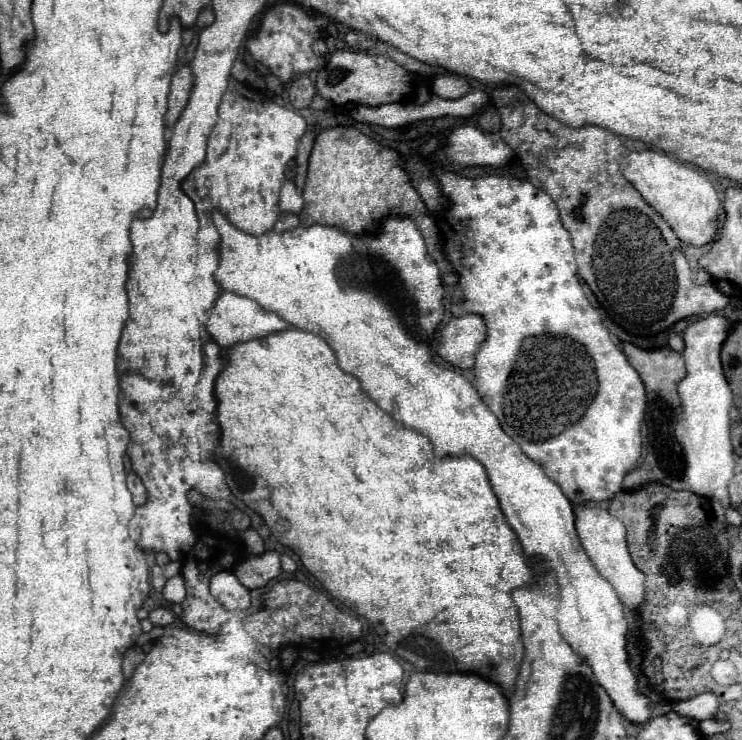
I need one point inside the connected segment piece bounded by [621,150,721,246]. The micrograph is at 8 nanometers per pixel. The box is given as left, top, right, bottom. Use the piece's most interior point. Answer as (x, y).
(687, 201)

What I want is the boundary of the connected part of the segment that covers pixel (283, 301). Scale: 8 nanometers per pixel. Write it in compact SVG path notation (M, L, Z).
M219 210L213 212L212 220L221 234L217 282L223 290L247 296L269 312L275 312L277 316L287 320L291 326L313 332L327 340L327 344L331 344L337 354L341 370L357 376L361 388L387 414L391 414L395 422L427 436L437 456L469 454L487 468L493 492L499 498L509 526L517 532L525 554L535 560L533 570L537 574L553 572L557 578L559 596L555 620L559 626L559 634L573 648L573 652L581 656L587 666L591 666L597 684L607 690L619 714L633 724L645 724L651 718L651 698L643 696L637 690L638 676L629 664L627 620L623 614L623 604L611 584L603 580L603 576L595 570L589 556L585 554L575 530L575 512L571 500L563 494L561 486L545 474L543 466L525 456L519 444L515 444L515 440L503 432L497 416L481 400L475 386L461 372L433 362L427 328L431 328L433 338L435 328L443 318L443 284L439 268L429 256L425 240L415 222L407 216L387 216L381 220L381 226L375 234L365 232L359 236L347 234L337 226L321 224L293 228L283 234L267 232L261 236L251 236L229 224Z

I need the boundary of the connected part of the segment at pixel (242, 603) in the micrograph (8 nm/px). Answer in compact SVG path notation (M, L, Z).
M227 570L211 576L211 594L227 610L247 610L251 604L249 590L239 582L233 572Z

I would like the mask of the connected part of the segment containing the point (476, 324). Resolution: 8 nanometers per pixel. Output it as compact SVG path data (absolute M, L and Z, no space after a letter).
M457 316L445 324L437 354L457 368L473 368L475 354L485 338L487 326L483 322L483 316Z

